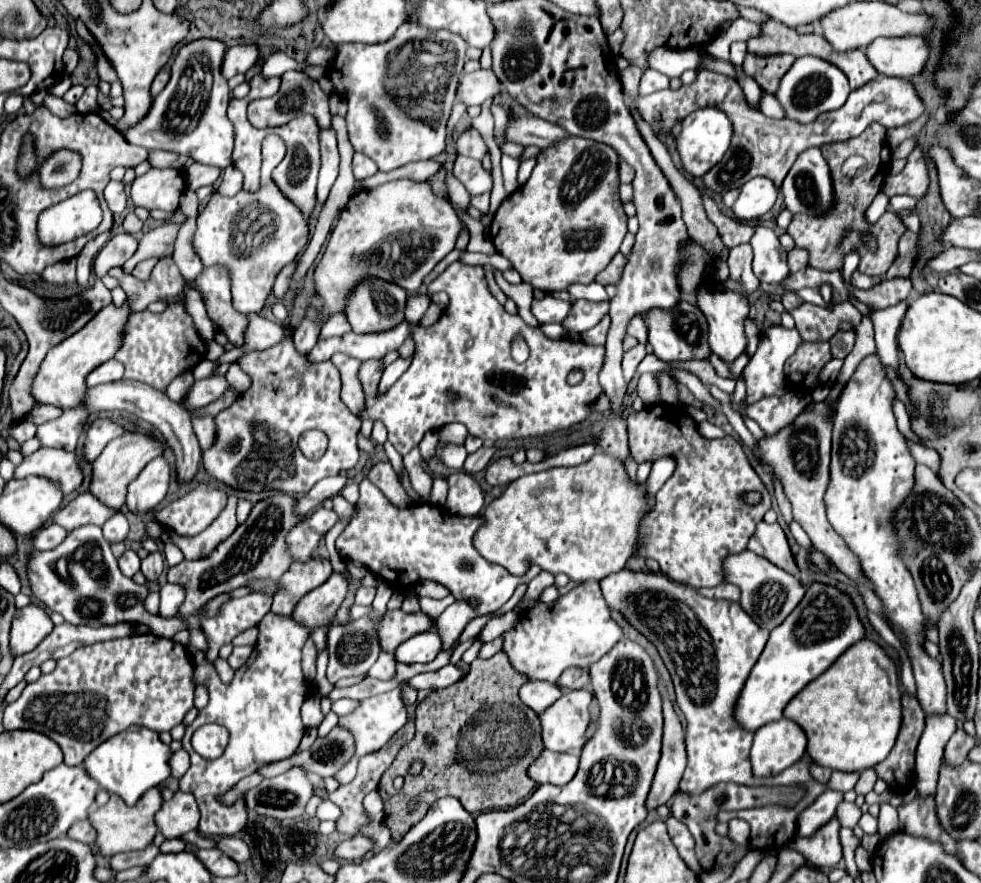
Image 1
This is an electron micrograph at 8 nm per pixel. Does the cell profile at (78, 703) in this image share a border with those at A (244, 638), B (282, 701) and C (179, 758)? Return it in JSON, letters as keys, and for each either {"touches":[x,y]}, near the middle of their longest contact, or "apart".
{"A":"apart","B":{"touches":[196,680]},"C":"apart"}

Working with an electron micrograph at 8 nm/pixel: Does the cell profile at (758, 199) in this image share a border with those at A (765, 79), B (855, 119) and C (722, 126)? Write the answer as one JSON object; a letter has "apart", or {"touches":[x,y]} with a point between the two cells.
{"A":"apart","B":{"touches":[762,176]},"C":"apart"}

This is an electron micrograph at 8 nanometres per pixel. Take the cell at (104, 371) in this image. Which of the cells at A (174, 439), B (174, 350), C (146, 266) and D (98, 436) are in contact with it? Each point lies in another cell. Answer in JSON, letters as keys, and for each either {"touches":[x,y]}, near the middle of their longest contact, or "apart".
{"A":{"touches":[105,383]},"B":{"touches":[123,365]},"C":"apart","D":"apart"}

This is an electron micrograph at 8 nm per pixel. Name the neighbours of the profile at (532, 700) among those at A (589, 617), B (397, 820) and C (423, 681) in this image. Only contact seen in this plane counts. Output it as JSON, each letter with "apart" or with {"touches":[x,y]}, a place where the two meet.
{"A":{"touches":[541,680]},"B":{"touches":[523,701]},"C":"apart"}

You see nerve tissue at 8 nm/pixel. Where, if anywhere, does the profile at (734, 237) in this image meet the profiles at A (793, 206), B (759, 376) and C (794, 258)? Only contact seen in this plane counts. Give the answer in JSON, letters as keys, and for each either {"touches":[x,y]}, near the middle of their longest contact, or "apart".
{"A":"apart","B":"apart","C":"apart"}

